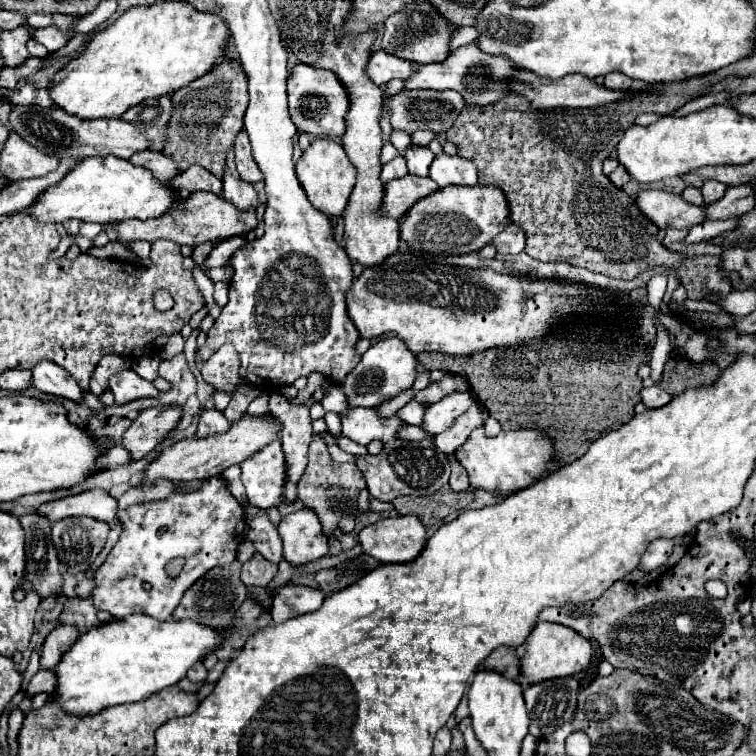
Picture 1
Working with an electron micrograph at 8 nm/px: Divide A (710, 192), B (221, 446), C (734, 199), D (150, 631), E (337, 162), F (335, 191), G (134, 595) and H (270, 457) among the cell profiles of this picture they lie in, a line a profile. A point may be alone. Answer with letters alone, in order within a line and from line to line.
A
B
C
D
E F
G
H

